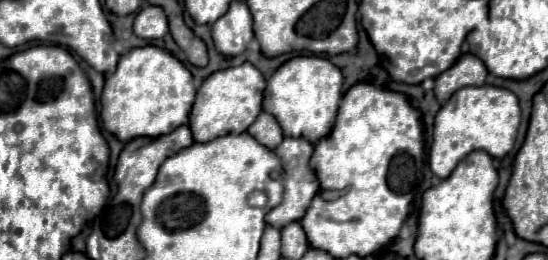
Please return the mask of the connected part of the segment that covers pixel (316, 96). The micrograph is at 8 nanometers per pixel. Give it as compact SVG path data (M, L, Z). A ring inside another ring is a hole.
M298 55L282 63L268 79L264 89L264 111L272 113L284 133L292 133L292 137L308 137L308 141L316 143L328 129L332 129L332 121L336 117L338 103L342 99L342 73L330 63L326 57L318 55Z

